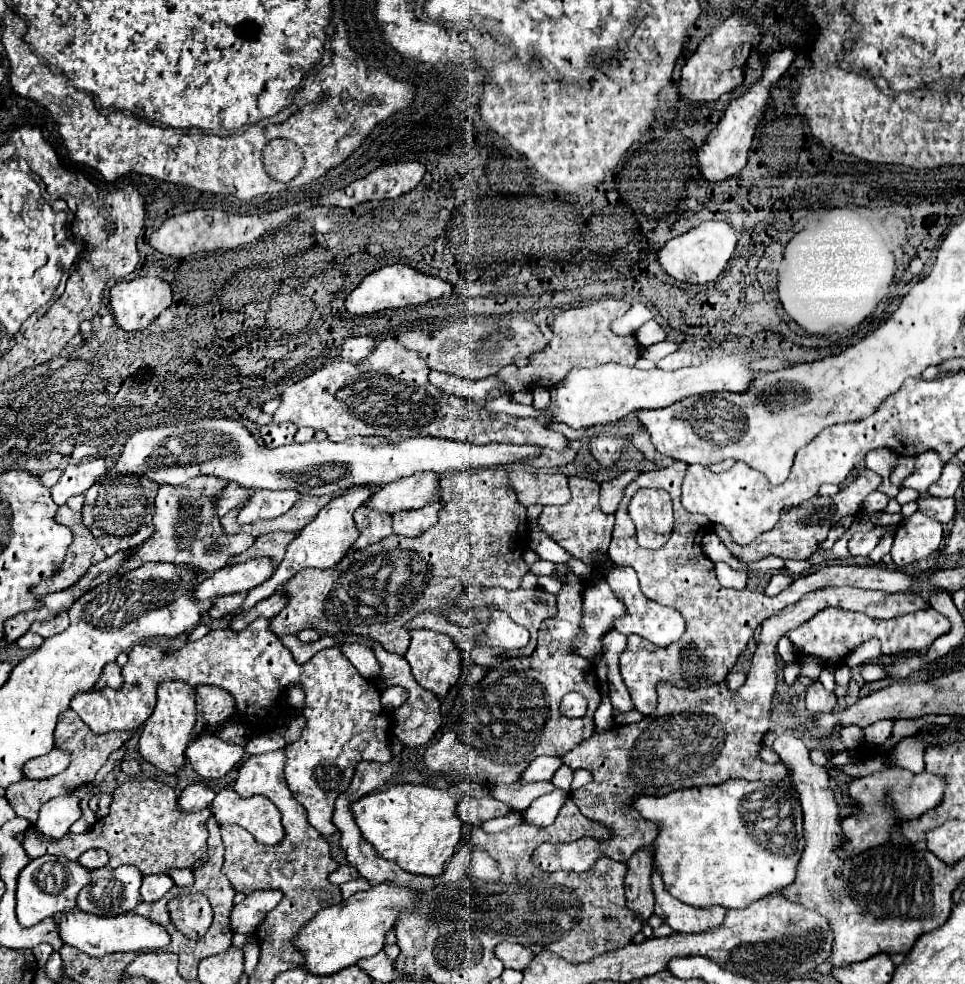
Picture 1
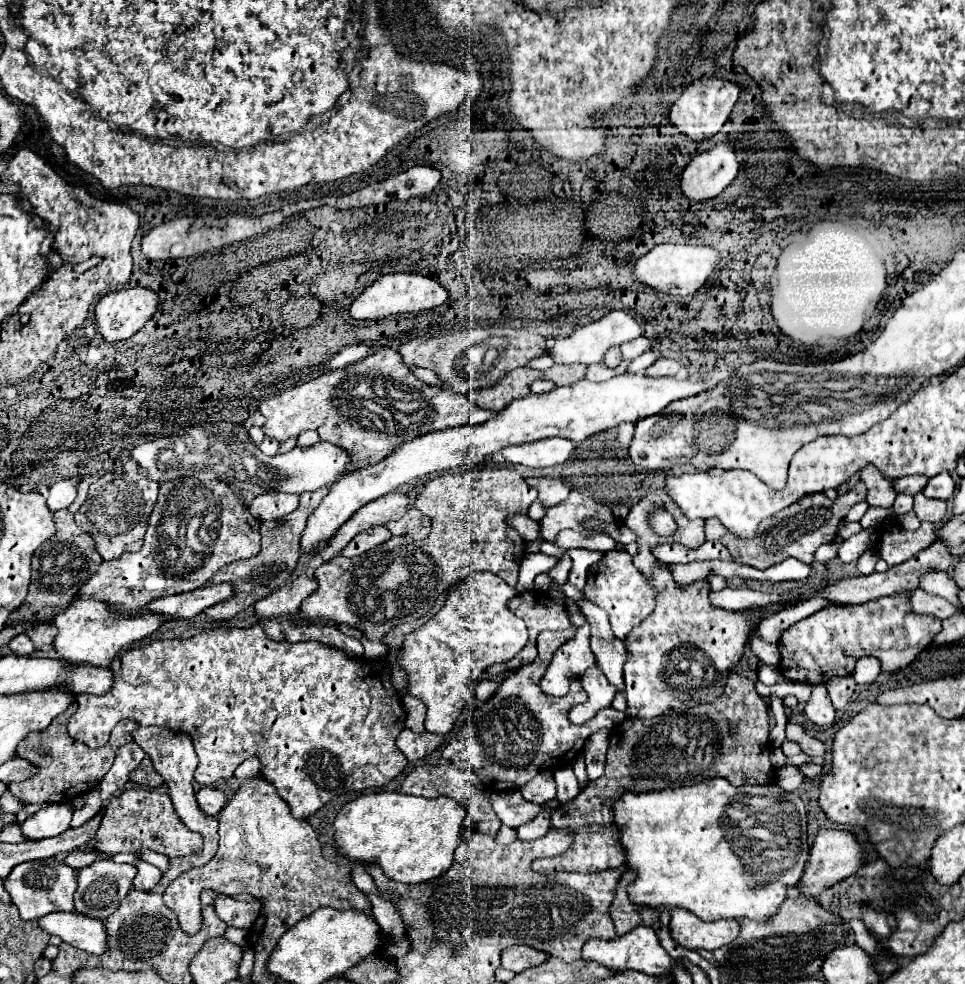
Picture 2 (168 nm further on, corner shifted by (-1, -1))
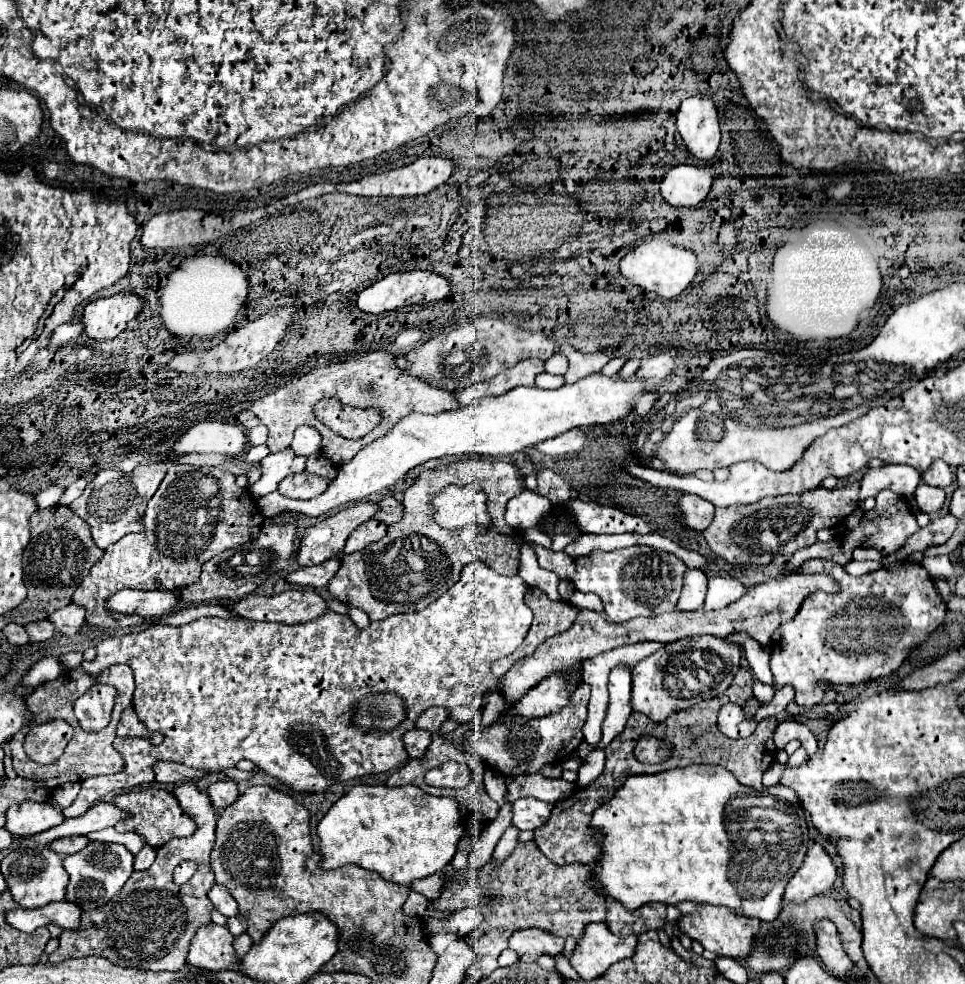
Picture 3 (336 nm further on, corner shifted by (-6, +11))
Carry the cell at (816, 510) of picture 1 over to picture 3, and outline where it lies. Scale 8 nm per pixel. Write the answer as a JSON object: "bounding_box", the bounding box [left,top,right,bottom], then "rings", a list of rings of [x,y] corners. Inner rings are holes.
{"bounding_box":[703,482,859,564],"rings":[[[859,482],[845,486],[845,488],[815,488],[813,492],[803,492],[795,496],[777,496],[777,498],[763,498],[755,504],[747,506],[729,506],[729,508],[715,508],[715,518],[709,524],[709,528],[703,530],[703,536],[709,544],[709,548],[725,558],[731,564],[771,564],[777,556],[791,556],[795,550],[807,548],[813,542],[817,542],[817,530],[821,528],[835,528],[837,520],[843,522],[853,510],[859,508]]]}

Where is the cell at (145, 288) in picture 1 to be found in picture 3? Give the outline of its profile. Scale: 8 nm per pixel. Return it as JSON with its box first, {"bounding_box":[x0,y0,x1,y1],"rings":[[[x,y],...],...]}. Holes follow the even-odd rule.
{"bounding_box":[81,294,143,340],"rings":[[[117,294],[117,296],[111,296],[111,298],[93,300],[85,306],[83,316],[81,316],[83,334],[93,338],[93,340],[111,340],[119,332],[125,330],[127,322],[133,320],[141,312],[141,308],[143,308],[143,300],[139,296],[133,296],[133,294]]]}

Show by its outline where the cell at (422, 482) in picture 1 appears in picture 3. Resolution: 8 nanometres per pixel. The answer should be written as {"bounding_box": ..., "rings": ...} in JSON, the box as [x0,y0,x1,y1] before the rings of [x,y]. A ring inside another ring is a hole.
{"bounding_box":[297,502,377,566],"rings":[[[357,502],[323,522],[317,522],[315,526],[305,530],[305,536],[299,544],[297,552],[297,564],[299,566],[317,566],[325,560],[333,558],[343,550],[345,540],[349,534],[369,520],[377,512],[377,502]]]}

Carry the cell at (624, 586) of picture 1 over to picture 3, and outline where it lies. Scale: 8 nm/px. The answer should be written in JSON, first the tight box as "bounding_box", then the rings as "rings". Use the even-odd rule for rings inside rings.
{"bounding_box":[571,546,687,624],"rings":[[[631,546],[613,552],[593,550],[575,558],[575,576],[571,582],[579,592],[597,594],[605,604],[607,618],[619,624],[635,616],[659,616],[675,610],[685,572],[687,566],[675,554],[649,546]]]}

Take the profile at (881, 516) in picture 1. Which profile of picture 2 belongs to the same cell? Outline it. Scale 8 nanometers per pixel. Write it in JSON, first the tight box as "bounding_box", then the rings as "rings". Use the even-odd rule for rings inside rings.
{"bounding_box":[838,522,862,539],"rings":[[[843,522],[839,527],[838,536],[842,539],[847,539],[852,535],[859,533],[862,529],[859,522]]]}

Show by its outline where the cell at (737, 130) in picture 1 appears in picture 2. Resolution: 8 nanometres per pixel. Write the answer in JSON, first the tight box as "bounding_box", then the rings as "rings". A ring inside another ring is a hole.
{"bounding_box":[682,140,740,200],"rings":[[[736,140],[716,144],[712,150],[698,154],[682,172],[682,194],[692,200],[716,198],[730,186],[740,172]]]}

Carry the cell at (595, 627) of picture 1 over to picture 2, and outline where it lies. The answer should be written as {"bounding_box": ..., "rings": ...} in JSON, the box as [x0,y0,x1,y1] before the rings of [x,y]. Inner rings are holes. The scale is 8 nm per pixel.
{"bounding_box":[542,622,596,696],"rings":[[[586,622],[582,628],[578,628],[576,636],[560,646],[554,654],[542,678],[542,690],[548,694],[564,696],[568,692],[570,680],[580,678],[594,664],[596,658],[590,650],[590,626]]]}

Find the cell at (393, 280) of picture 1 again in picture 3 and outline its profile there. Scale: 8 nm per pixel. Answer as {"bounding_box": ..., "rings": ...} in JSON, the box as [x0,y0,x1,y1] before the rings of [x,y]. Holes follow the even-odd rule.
{"bounding_box":[357,272,449,314],"rings":[[[395,272],[371,284],[369,288],[365,288],[357,298],[357,306],[369,314],[381,314],[381,312],[397,310],[409,304],[437,302],[437,300],[443,300],[447,294],[449,294],[449,282],[443,276],[437,276],[433,272]]]}

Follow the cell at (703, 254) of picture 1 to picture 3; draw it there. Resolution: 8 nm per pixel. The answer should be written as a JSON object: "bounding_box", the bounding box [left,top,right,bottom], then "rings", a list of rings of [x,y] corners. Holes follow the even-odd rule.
{"bounding_box":[619,240,699,300],"rings":[[[663,240],[643,242],[641,246],[631,250],[629,254],[625,254],[619,262],[619,274],[623,278],[627,278],[631,284],[635,284],[647,292],[653,292],[665,300],[673,300],[675,296],[679,296],[691,284],[691,280],[697,276],[697,270],[699,270],[697,256],[691,250],[671,246],[669,242],[663,242]]]}

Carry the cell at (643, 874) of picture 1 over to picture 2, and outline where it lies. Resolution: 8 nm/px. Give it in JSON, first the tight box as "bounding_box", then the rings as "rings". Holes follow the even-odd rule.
{"bounding_box":[610,870,660,936],"rings":[[[624,870],[622,872],[622,878],[618,882],[618,888],[616,888],[616,896],[614,896],[614,902],[612,902],[612,908],[610,908],[610,916],[616,924],[616,930],[618,930],[618,936],[624,936],[626,932],[630,932],[632,928],[636,928],[638,924],[644,924],[644,926],[652,926],[660,912],[656,908],[650,908],[650,906],[638,906],[634,904],[630,898],[628,898],[628,886],[636,880],[636,872],[632,870]]]}

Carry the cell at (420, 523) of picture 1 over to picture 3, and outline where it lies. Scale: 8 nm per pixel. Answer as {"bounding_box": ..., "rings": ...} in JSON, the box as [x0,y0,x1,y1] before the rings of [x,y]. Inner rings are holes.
{"bounding_box":[373,496,403,524],"rings":[[[385,496],[379,502],[379,512],[373,518],[377,518],[383,524],[393,524],[393,522],[401,520],[401,516],[403,516],[403,504],[397,502],[393,496]]]}

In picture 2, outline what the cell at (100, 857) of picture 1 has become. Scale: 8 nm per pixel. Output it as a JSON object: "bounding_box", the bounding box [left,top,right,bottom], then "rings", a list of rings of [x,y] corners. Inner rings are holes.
{"bounding_box":[64,850,96,870],"rings":[[[74,850],[74,852],[70,852],[70,854],[66,856],[64,862],[66,862],[70,868],[80,870],[80,868],[84,868],[84,866],[90,866],[94,860],[96,860],[96,854],[94,854],[94,852],[90,852],[90,850],[86,850],[86,852]]]}

